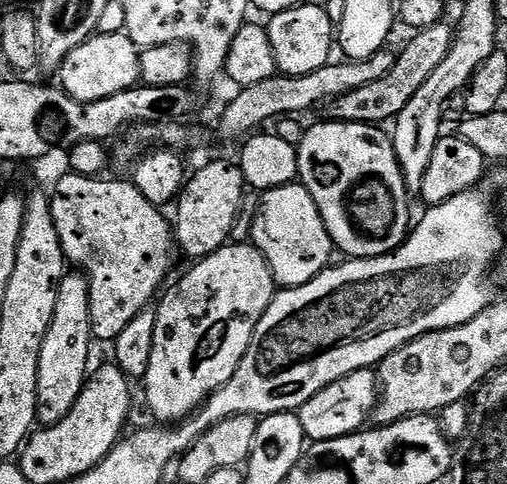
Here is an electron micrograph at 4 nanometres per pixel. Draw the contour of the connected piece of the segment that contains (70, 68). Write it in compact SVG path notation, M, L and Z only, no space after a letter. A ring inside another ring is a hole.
M126 31L104 36L95 34L64 59L57 73L58 83L63 91L77 98L77 102L97 102L109 98L109 94L121 94L121 90L129 90L140 83L140 51Z

